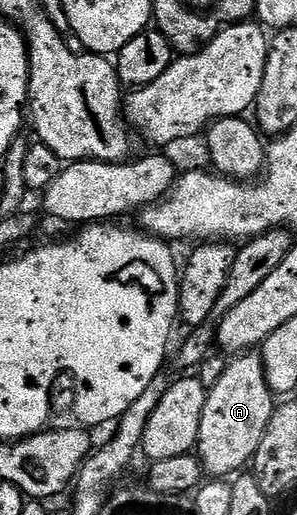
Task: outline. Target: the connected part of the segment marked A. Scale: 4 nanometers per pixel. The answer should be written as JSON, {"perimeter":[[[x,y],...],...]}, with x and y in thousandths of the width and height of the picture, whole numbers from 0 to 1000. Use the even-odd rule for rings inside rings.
{"perimeter":[[[801,687],[764,705],[741,742],[694,763],[694,786],[667,845],[660,883],[690,915],[721,928],[774,928],[852,895],[889,856],[892,837],[929,794],[926,763],[909,759],[879,689]]]}

